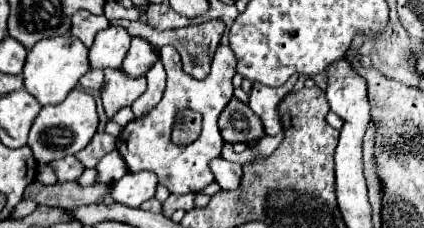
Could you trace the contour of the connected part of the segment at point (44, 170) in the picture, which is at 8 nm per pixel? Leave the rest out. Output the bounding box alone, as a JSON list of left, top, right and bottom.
[36,165,57,185]

